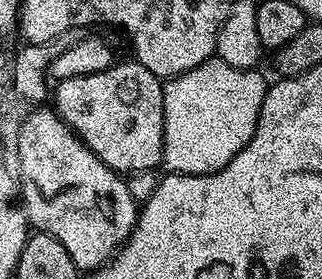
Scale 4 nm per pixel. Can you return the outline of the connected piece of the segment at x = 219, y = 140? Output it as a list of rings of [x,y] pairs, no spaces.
[[[207,62],[187,72],[178,72],[162,85],[164,102],[164,138],[162,164],[180,176],[207,176],[211,170],[223,168],[226,161],[239,152],[258,125],[258,109],[266,97],[267,81],[258,80],[253,68],[237,68],[221,62]]]

